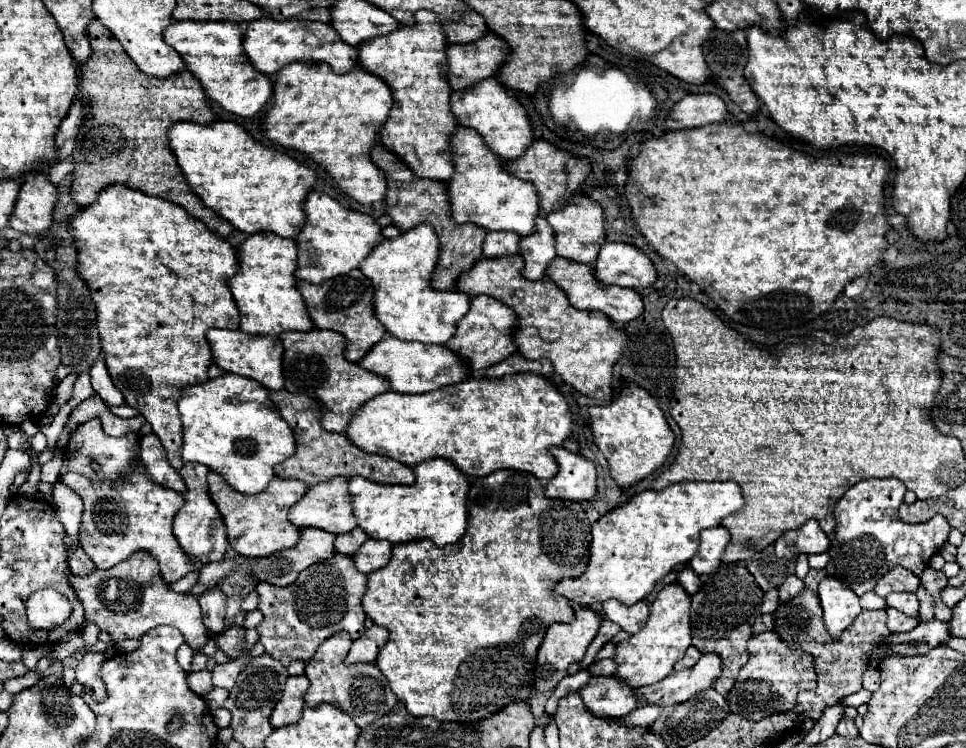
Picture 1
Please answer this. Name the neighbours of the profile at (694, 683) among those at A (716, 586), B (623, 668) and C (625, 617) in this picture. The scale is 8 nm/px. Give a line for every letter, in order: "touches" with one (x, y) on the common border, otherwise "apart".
A: touches (719, 660)
B: touches (655, 681)
C: apart

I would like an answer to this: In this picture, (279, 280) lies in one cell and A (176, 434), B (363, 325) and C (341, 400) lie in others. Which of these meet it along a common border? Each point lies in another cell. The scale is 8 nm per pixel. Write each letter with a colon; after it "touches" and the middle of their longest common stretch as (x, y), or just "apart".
A: touches (230, 290)
B: touches (303, 304)
C: touches (295, 331)

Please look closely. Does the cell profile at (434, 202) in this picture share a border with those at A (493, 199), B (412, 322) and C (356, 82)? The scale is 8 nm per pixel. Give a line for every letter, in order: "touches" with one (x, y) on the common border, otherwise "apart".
A: touches (453, 218)
B: touches (437, 255)
C: touches (378, 169)

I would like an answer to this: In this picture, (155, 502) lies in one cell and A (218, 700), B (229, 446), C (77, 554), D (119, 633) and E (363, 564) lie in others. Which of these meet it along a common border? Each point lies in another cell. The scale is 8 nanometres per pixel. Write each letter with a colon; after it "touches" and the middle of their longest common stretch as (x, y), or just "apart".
A: apart
B: apart
C: touches (86, 553)
D: touches (135, 553)
E: apart

